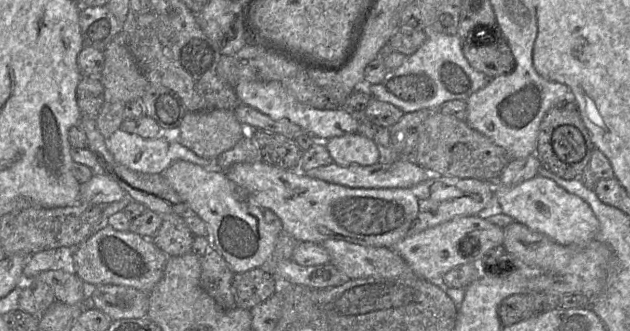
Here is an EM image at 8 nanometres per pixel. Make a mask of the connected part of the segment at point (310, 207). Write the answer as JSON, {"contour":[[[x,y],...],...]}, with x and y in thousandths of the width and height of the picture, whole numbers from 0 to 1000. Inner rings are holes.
{"contour":[[[416,486],[375,492],[360,511],[357,517],[357,526],[367,547],[379,559],[386,574],[389,574],[387,583],[390,589],[386,607],[395,607],[397,616],[405,616],[411,628],[422,628],[432,634],[446,662],[449,701],[462,710],[473,731],[511,734],[516,725],[533,722],[579,743],[622,749],[629,734],[644,716],[654,713],[679,689],[686,689],[725,656],[759,650],[775,662],[775,656],[794,644],[794,628],[787,619],[784,622],[784,586],[781,562],[781,553],[784,550],[773,550],[748,538],[698,532],[684,523],[684,538],[668,553],[663,553],[651,568],[556,568],[544,559],[495,538],[492,532],[487,532],[478,514],[451,514],[435,502],[429,502]]]}

